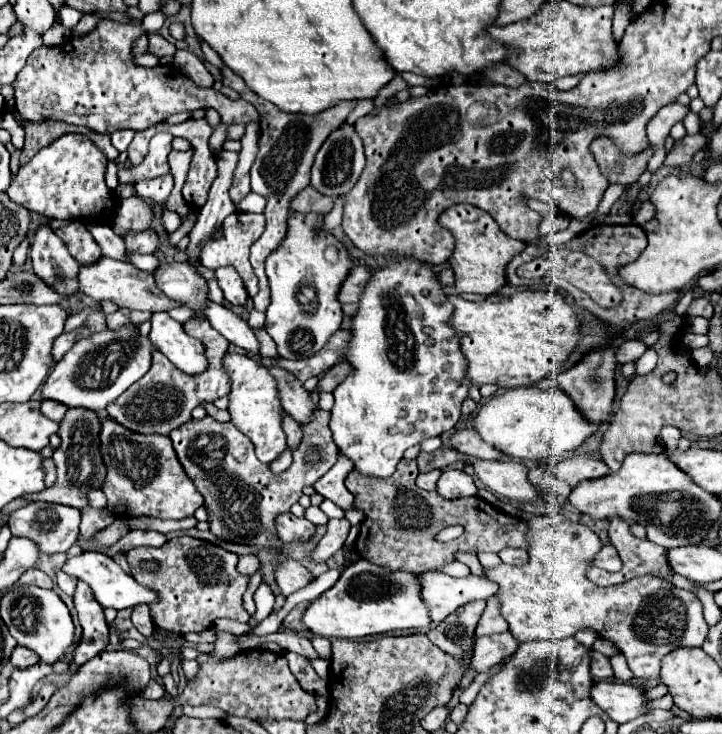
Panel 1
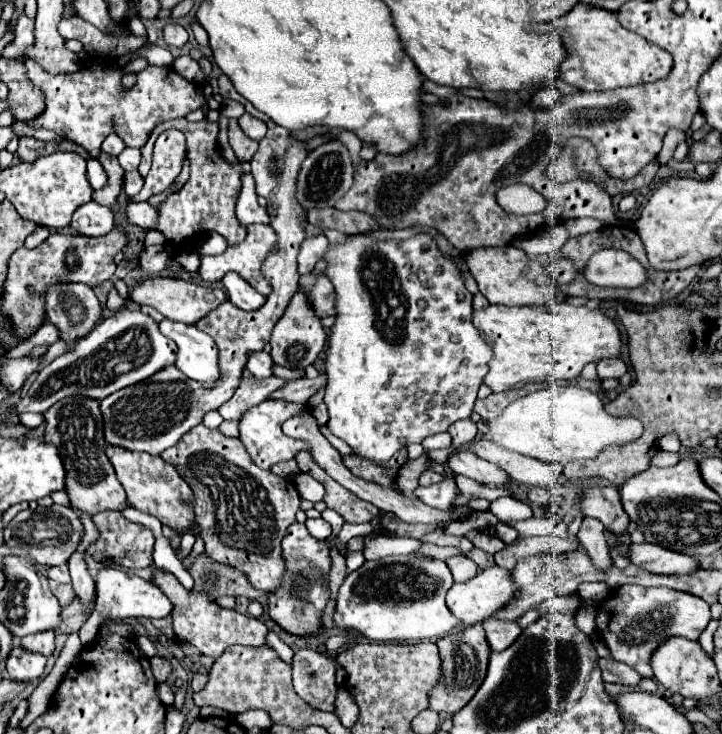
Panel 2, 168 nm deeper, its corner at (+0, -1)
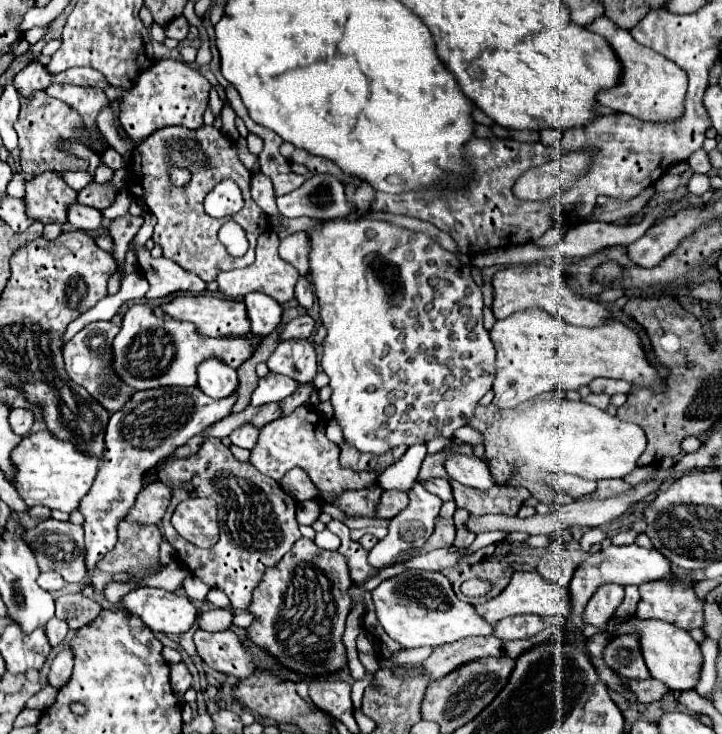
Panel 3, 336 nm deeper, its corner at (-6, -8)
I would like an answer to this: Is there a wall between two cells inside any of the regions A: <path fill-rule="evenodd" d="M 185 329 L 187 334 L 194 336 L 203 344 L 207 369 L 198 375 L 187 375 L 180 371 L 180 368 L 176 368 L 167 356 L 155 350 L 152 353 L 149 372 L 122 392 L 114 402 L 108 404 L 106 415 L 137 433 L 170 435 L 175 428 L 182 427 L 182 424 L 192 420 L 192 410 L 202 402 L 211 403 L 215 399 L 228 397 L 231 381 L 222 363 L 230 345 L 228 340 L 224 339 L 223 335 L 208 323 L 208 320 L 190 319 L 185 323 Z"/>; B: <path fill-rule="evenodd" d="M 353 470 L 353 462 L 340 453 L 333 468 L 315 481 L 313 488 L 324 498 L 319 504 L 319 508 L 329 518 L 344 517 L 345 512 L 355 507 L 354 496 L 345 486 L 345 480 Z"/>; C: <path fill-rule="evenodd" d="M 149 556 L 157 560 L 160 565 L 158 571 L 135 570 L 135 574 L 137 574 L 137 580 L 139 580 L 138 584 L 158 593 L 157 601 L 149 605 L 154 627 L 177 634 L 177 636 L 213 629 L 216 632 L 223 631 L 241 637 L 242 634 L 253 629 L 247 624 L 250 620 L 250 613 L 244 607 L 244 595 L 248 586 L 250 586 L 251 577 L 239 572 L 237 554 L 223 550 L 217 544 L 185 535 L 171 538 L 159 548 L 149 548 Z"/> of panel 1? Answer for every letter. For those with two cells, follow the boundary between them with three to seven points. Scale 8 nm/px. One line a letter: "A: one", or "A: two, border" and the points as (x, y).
A: one
B: two, border (324, 499), (329, 498), (344, 512)
C: two, border (246, 622), (230, 617), (220, 617), (212, 624), (212, 628)

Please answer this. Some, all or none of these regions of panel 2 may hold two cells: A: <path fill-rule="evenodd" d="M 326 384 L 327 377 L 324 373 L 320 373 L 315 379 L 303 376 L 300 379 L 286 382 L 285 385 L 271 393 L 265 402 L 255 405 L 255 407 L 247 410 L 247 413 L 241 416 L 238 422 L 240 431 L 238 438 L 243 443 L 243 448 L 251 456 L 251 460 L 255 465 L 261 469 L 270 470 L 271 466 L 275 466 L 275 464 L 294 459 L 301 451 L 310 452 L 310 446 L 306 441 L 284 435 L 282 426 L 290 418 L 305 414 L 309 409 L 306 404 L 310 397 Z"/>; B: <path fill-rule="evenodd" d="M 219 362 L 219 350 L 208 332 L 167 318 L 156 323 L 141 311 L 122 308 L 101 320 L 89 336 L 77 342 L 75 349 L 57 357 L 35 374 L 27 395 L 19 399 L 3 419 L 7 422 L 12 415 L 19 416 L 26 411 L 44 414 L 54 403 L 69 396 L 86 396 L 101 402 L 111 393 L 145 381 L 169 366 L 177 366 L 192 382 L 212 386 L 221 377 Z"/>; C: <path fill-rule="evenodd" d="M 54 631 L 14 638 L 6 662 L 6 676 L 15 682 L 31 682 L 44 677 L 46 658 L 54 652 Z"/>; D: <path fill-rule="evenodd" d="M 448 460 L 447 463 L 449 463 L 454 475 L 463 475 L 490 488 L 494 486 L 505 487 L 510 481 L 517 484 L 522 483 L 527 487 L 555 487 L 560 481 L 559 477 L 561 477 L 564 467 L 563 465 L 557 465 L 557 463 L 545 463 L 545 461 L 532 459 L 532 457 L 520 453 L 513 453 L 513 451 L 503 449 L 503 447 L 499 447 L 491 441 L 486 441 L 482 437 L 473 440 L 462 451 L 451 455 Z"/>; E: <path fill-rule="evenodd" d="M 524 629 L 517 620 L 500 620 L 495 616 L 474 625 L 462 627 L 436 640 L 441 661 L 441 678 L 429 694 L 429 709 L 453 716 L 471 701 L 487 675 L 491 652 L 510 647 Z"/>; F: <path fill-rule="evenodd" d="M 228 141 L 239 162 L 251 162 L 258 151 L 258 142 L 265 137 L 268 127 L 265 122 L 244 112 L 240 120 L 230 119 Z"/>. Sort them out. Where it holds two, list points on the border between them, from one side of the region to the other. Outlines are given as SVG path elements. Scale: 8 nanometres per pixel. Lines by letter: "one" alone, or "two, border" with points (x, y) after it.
A: two, border (268, 398), (287, 400), (305, 404)
B: two, border (158, 323), (158, 329), (175, 343), (174, 365)
C: two, border (19, 639), (19, 644), (22, 647), (29, 651), (40, 652), (45, 658)
D: two, border (466, 447), (482, 458), (494, 462), (507, 475), (509, 481)
E: two, border (482, 622), (481, 626), (484, 630), (487, 644), (492, 651)
F: two, border (239, 121), (240, 128), (250, 138), (258, 141)

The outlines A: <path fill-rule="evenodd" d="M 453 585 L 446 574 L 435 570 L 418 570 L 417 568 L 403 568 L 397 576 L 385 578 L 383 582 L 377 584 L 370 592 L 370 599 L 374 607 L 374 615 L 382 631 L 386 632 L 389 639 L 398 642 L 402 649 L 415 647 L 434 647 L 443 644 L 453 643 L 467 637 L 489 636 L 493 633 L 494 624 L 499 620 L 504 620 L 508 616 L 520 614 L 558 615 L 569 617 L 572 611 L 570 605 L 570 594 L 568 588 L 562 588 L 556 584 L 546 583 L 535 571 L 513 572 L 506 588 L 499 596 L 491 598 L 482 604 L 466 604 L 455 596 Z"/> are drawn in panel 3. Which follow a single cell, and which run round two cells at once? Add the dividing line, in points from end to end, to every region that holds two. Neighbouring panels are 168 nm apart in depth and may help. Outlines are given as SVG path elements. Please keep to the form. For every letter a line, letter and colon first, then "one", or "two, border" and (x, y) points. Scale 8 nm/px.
A: two, border (473, 606), (473, 610), (482, 619), (493, 625)

